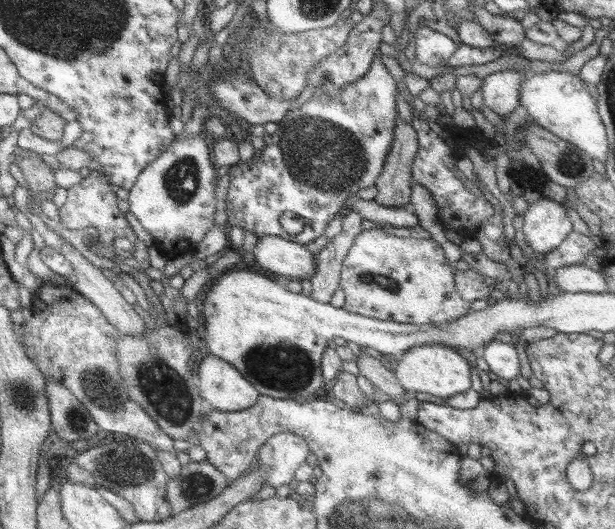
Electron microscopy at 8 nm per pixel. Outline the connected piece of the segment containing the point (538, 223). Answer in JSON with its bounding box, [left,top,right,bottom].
[521,197,572,255]

